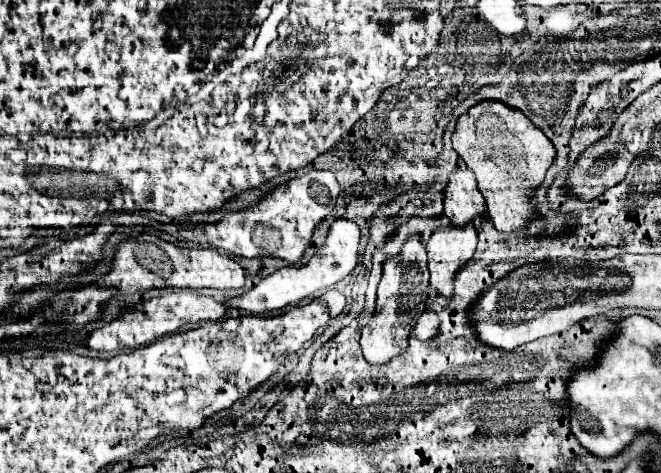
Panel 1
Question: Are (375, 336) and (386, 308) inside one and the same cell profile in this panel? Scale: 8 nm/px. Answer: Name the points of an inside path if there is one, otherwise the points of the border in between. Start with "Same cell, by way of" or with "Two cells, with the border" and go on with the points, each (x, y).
Same cell, by way of (386, 324)

